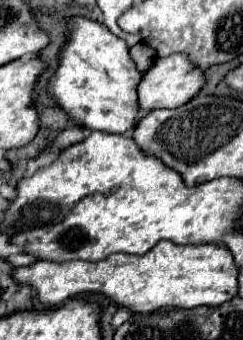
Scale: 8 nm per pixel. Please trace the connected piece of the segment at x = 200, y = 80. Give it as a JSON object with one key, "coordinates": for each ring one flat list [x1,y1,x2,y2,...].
{"coordinates":[[170,54,166,58,158,58,156,64,144,74,140,86,138,86,138,98,140,98,140,110,146,114,154,108,178,108,186,102,190,102,200,88,204,86,204,70,198,68,190,56,186,54]]}

